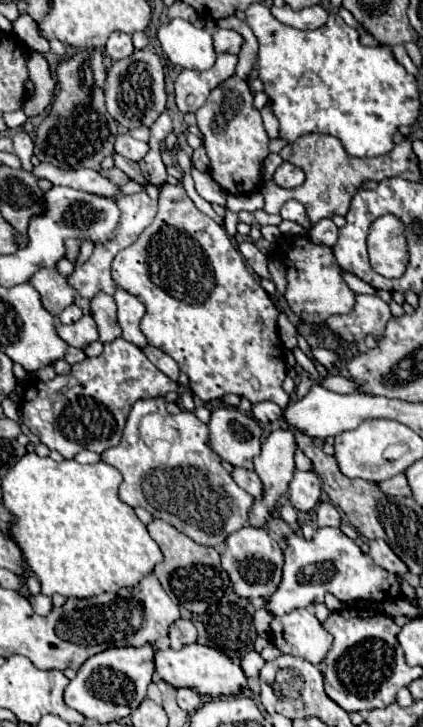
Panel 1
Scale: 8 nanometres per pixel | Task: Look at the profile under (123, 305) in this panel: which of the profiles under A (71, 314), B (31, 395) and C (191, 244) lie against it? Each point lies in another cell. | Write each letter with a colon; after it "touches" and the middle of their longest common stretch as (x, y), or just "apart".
A: apart
B: touches (131, 343)
C: touches (143, 314)

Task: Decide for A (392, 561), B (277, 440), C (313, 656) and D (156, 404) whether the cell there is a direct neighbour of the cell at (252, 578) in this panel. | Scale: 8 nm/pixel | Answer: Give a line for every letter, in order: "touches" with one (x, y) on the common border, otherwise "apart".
A: apart
B: touches (255, 527)
C: apart
D: touches (233, 532)

